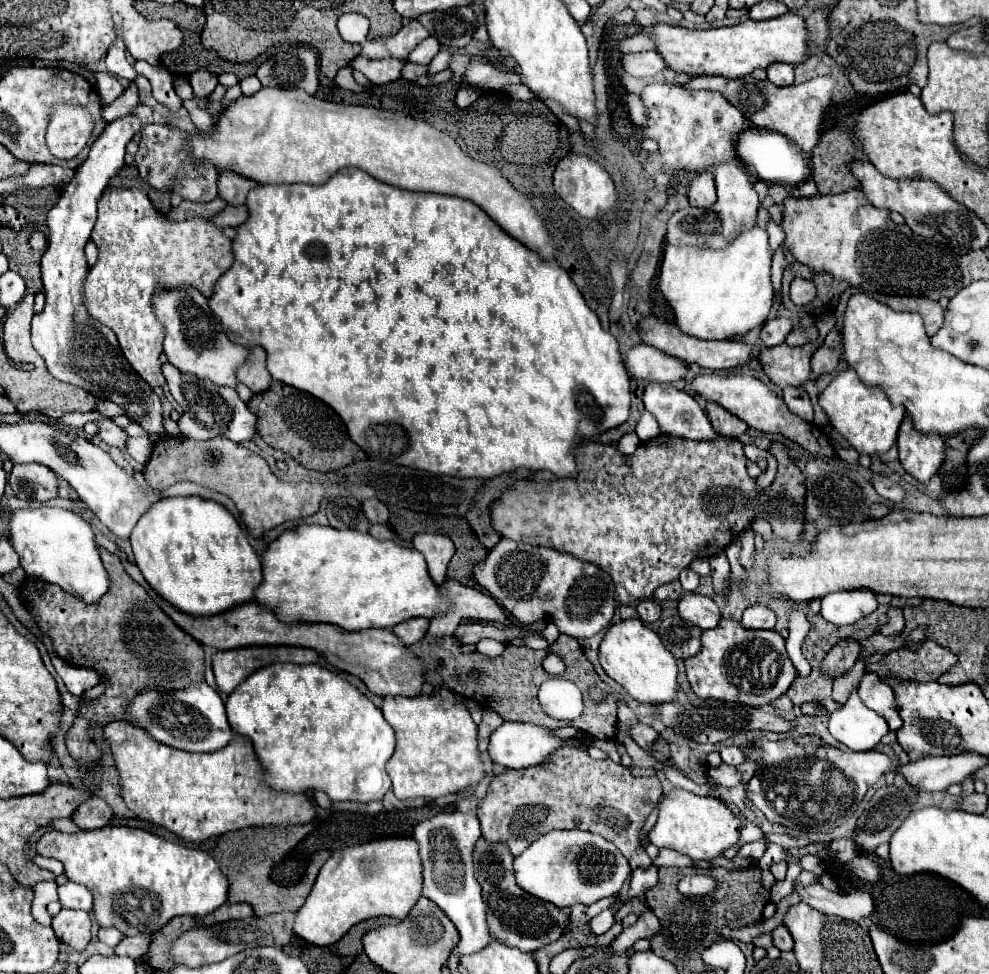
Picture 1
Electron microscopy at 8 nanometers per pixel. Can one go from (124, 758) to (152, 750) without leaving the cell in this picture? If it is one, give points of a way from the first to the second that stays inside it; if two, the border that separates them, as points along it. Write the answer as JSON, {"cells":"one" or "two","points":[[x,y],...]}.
{"cells":"one","points":[[138,756]]}

